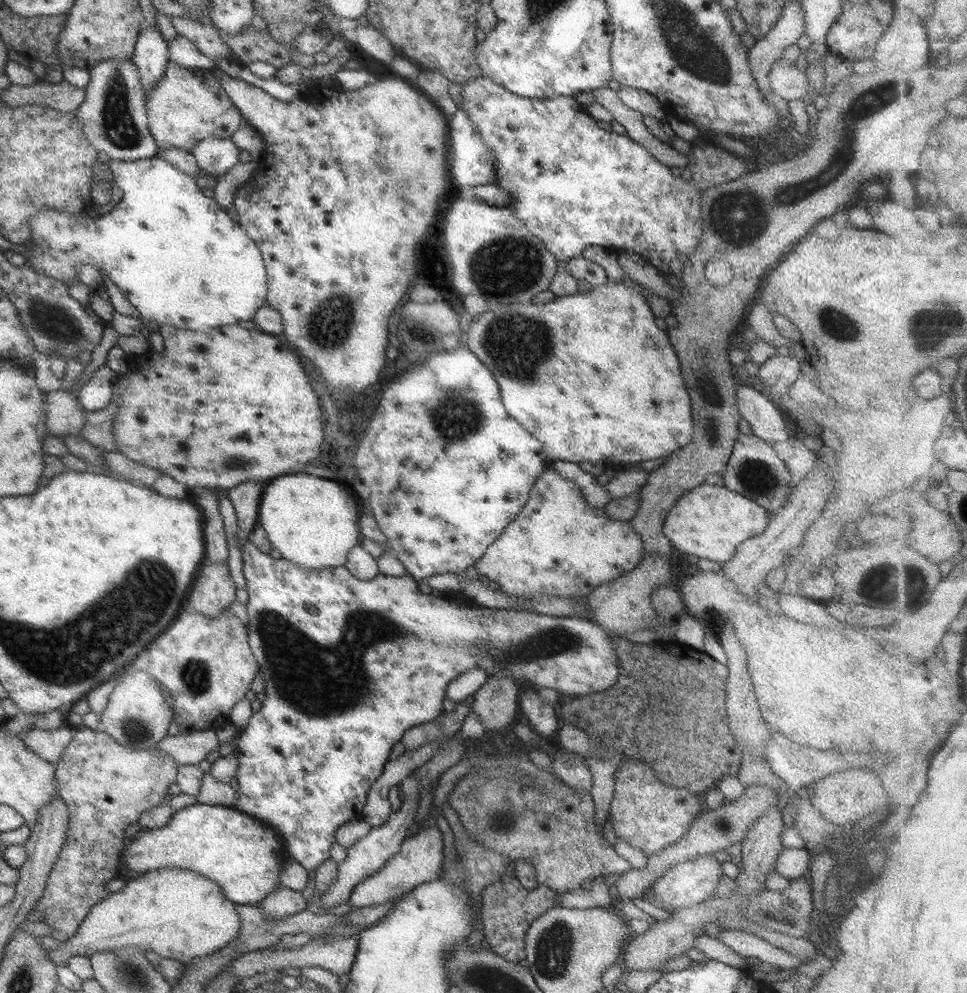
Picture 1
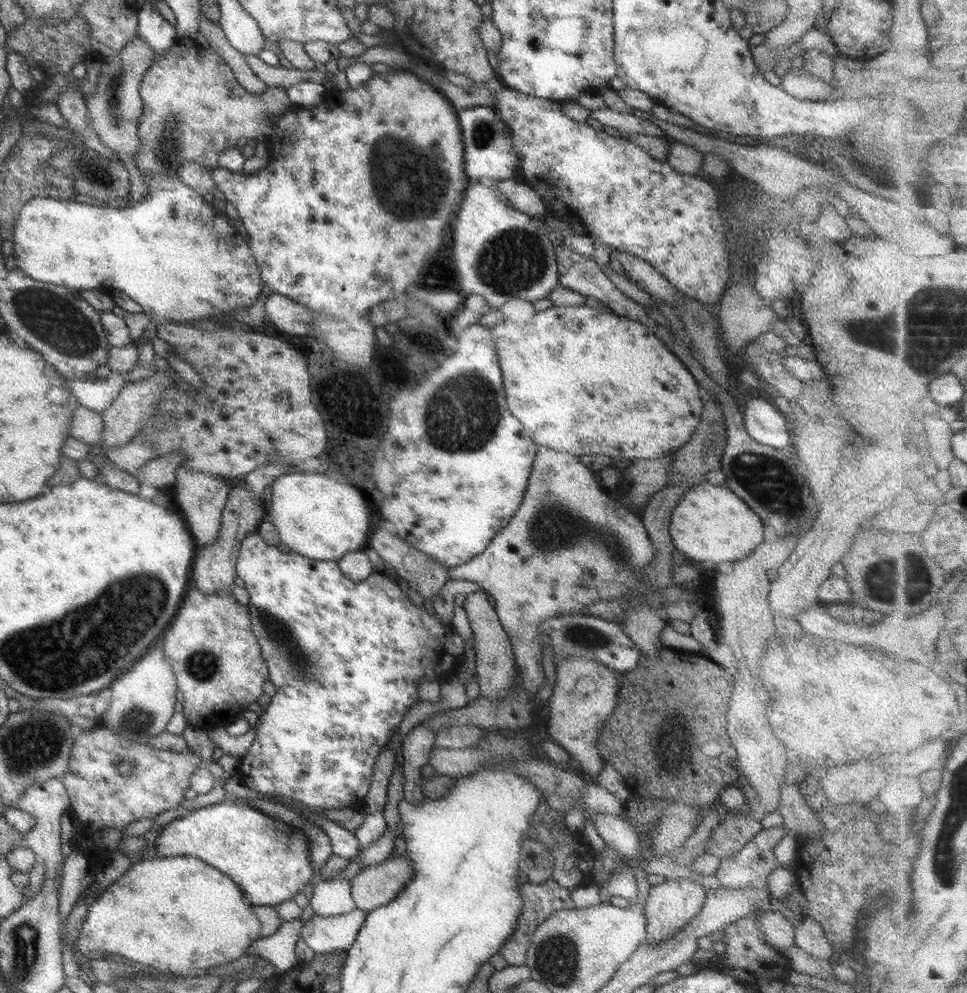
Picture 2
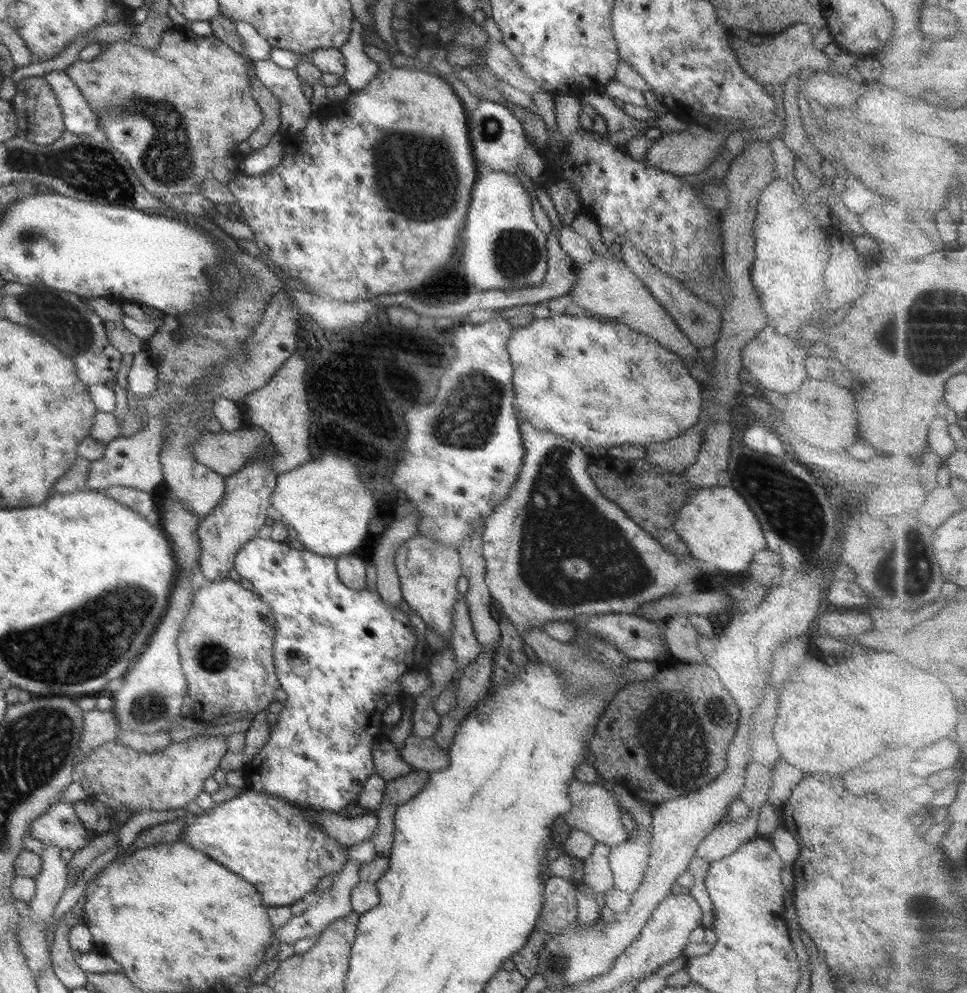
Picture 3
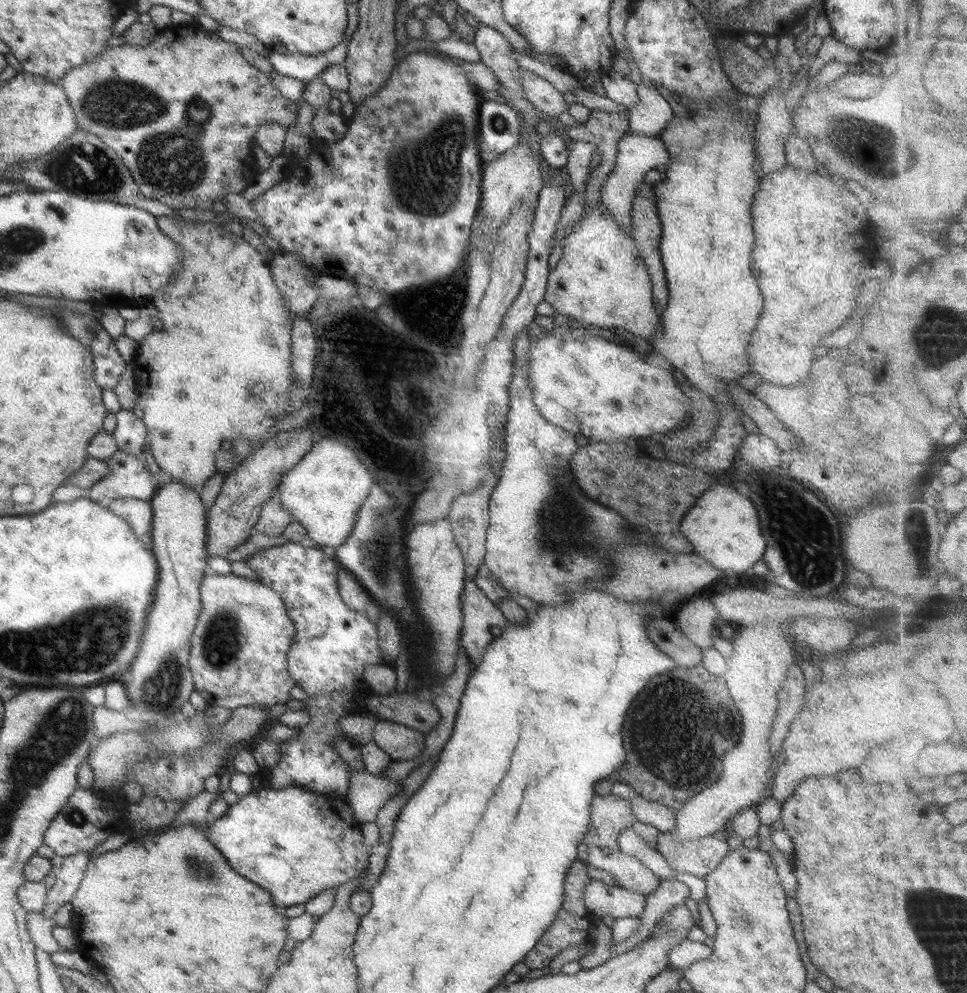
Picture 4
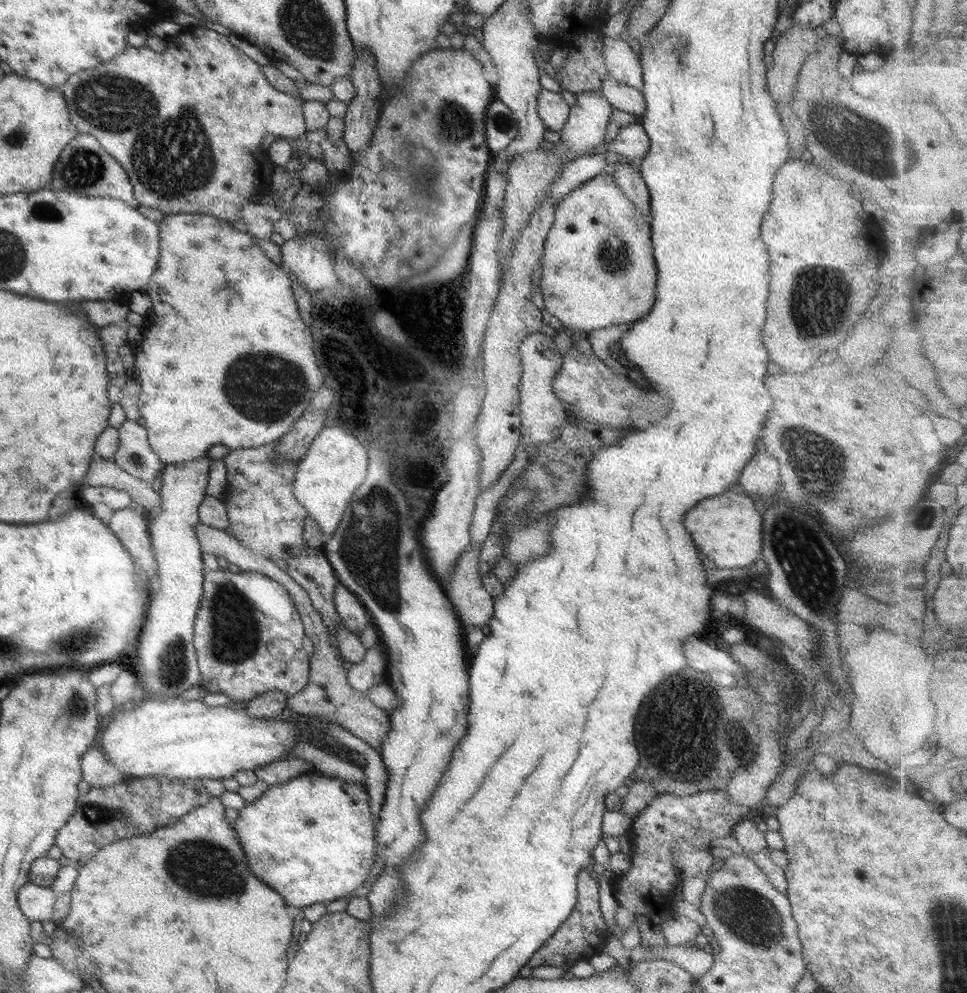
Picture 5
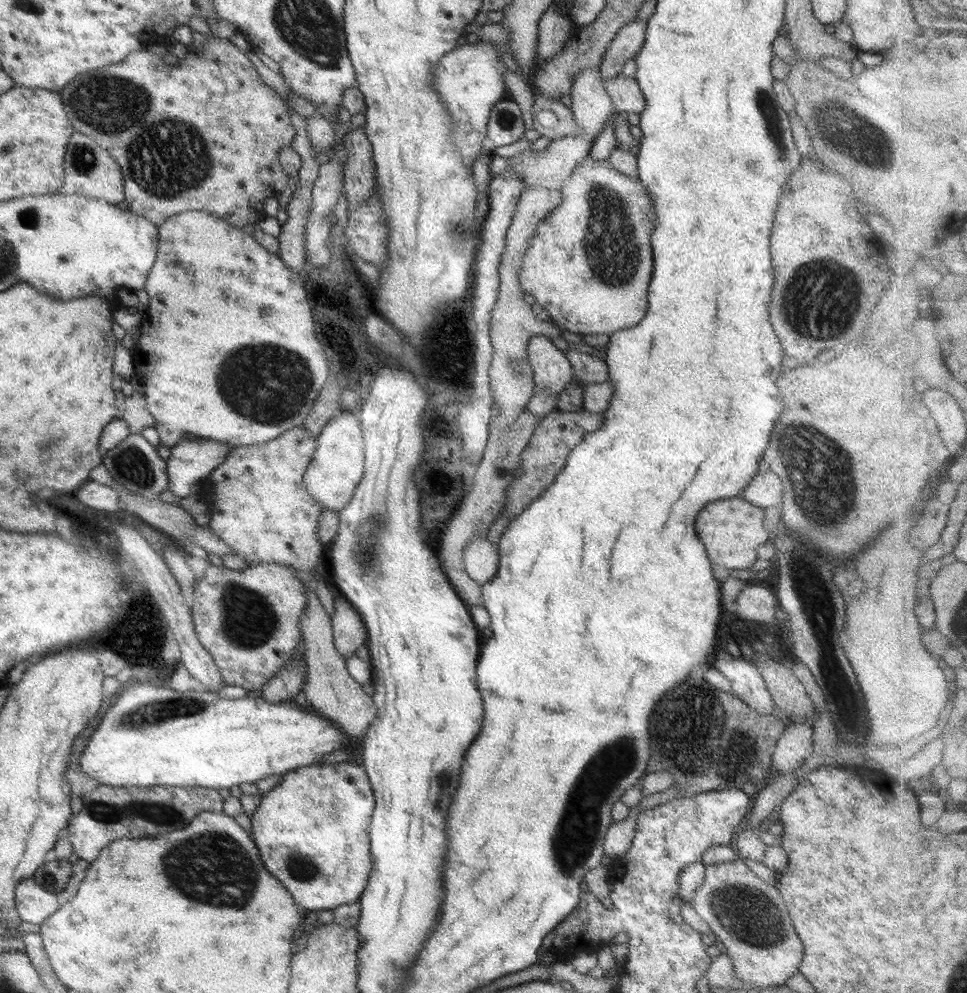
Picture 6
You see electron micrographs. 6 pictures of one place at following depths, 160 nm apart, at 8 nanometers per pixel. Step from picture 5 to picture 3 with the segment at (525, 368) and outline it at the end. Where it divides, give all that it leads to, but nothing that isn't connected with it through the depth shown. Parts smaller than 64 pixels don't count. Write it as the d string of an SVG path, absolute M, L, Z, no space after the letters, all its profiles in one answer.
M519 419L519 432L523 447L523 456L521 457L521 466L519 474L516 476L516 482L511 485L510 491L498 505L493 506L490 515L484 520L484 531L482 534L482 555L484 560L484 581L489 592L490 598L493 598L499 604L499 610L503 612L507 622L515 628L515 632L523 638L523 634L529 628L541 630L547 621L569 621L574 620L575 616L580 614L601 615L602 613L624 613L633 614L639 606L655 602L657 599L663 599L675 591L675 586L681 582L689 582L702 575L703 568L699 568L691 556L677 557L667 552L651 535L641 530L614 502L607 500L596 489L593 481L588 475L586 466L588 461L586 455L581 452L581 447L565 440L559 435L548 433L535 427L532 427L527 421Z

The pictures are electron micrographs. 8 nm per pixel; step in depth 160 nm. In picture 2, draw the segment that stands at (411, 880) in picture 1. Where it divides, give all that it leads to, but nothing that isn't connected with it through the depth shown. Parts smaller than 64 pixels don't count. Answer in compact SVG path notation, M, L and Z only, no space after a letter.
M402 856L389 857L379 864L369 865L363 868L350 880L350 895L357 909L369 913L377 907L385 906L391 899L402 890L405 882L413 878L412 866Z

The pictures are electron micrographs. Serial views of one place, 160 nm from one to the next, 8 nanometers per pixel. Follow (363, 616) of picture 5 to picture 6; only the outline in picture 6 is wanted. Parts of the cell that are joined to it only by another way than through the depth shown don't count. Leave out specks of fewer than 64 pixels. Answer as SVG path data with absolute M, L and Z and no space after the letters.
M332 592L334 612L330 616L333 646L345 660L366 643L367 634L362 619L339 592Z

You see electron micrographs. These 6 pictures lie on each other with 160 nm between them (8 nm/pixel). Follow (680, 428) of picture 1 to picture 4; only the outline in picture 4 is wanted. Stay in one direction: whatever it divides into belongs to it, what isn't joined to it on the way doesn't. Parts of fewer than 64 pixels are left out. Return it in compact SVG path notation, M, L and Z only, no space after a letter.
M554 324L554 327L551 330L547 330L549 335L545 335L542 338L533 338L532 346L530 346L530 358L526 362L526 381L530 384L532 388L532 397L533 404L535 404L538 413L541 413L541 416L547 420L548 423L552 425L561 427L564 431L574 434L581 434L586 439L593 439L594 441L601 440L613 440L613 438L629 438L633 437L638 439L642 436L649 436L652 434L657 434L657 432L663 432L669 429L672 429L679 421L683 420L684 416L689 413L689 398L687 398L682 390L679 390L679 387L676 385L674 376L669 373L666 369L659 368L655 362L650 358L647 359L647 362L643 361L643 357L637 355L637 353L629 347L623 346L623 344L616 344L601 337L596 337L595 335L590 335L587 331L588 327L574 324L569 327L569 329L558 327Z

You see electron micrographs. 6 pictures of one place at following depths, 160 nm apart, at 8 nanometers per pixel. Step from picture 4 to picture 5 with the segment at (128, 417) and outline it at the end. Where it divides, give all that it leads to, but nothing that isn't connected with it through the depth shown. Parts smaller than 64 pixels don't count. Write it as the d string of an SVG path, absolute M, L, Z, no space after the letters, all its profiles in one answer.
M127 420L118 428L117 450L113 462L129 476L139 480L153 480L162 472L163 464L147 442L146 429L136 421Z

